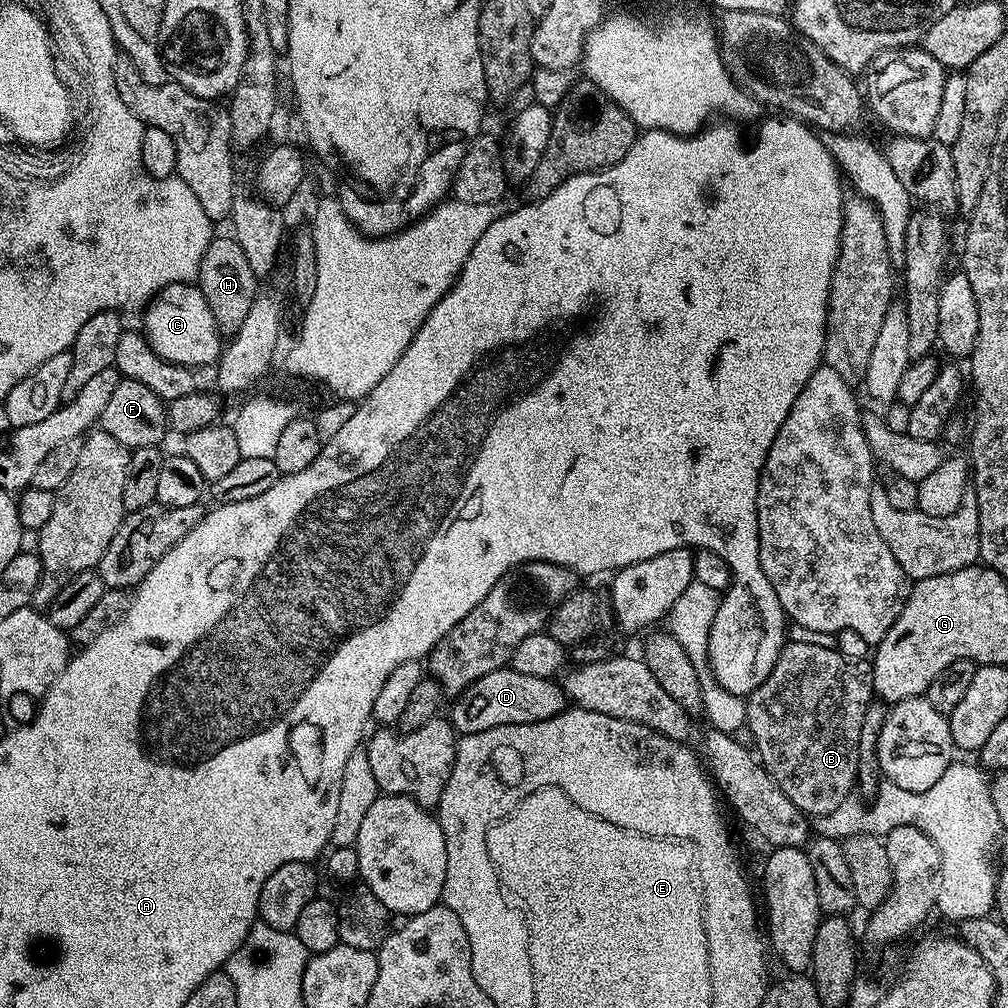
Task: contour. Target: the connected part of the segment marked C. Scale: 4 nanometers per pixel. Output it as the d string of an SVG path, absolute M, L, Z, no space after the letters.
M195 283L166 286L148 301L142 315L142 335L163 360L168 360L171 364L182 364L193 370L200 370L203 364L215 365L219 361L222 333L216 326L214 314L210 314L210 306L202 290Z

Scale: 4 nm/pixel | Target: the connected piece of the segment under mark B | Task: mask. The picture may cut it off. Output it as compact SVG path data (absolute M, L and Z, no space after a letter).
M796 640L793 644L792 641L785 643L784 648L778 654L778 662L774 662L774 670L770 670L766 682L762 682L762 686L758 686L758 690L754 690L746 698L746 728L747 731L752 731L753 741L751 740L751 743L754 745L755 755L759 757L768 773L772 775L774 782L778 782L782 794L786 794L786 798L790 798L790 802L794 802L794 806L798 806L798 810L802 810L805 816L815 818L828 815L832 810L842 805L844 799L853 795L852 787L857 787L858 784L856 766L860 762L860 755L858 754L860 731L864 725L866 710L872 704L873 699L872 666L867 659L848 659L835 647L829 646L827 648L824 644L811 644L808 640Z

